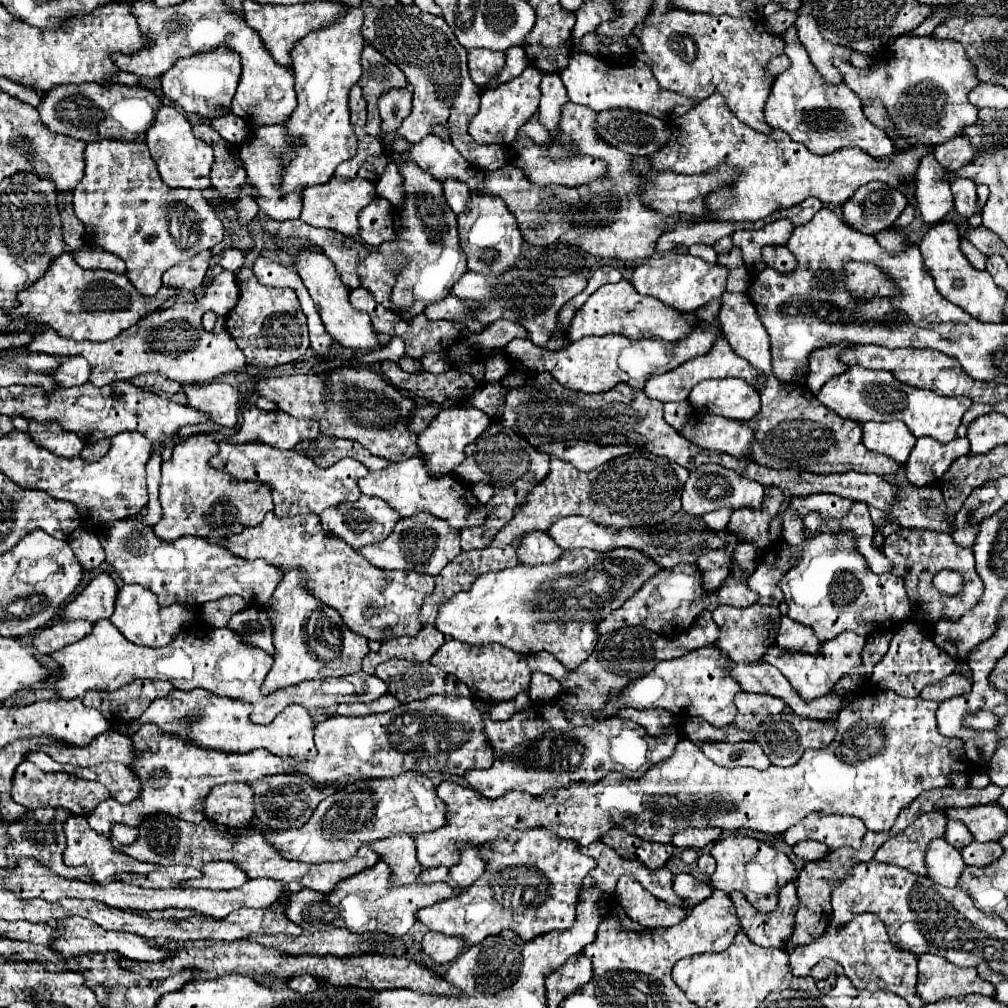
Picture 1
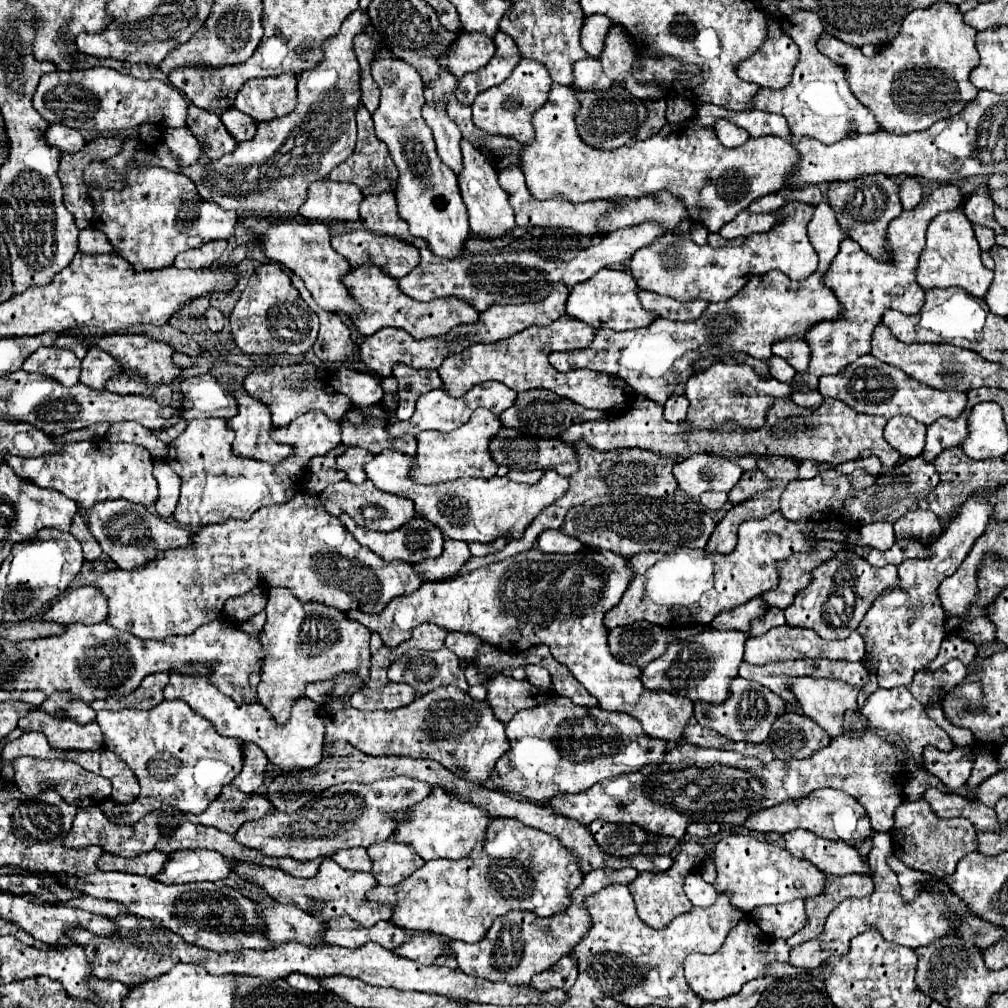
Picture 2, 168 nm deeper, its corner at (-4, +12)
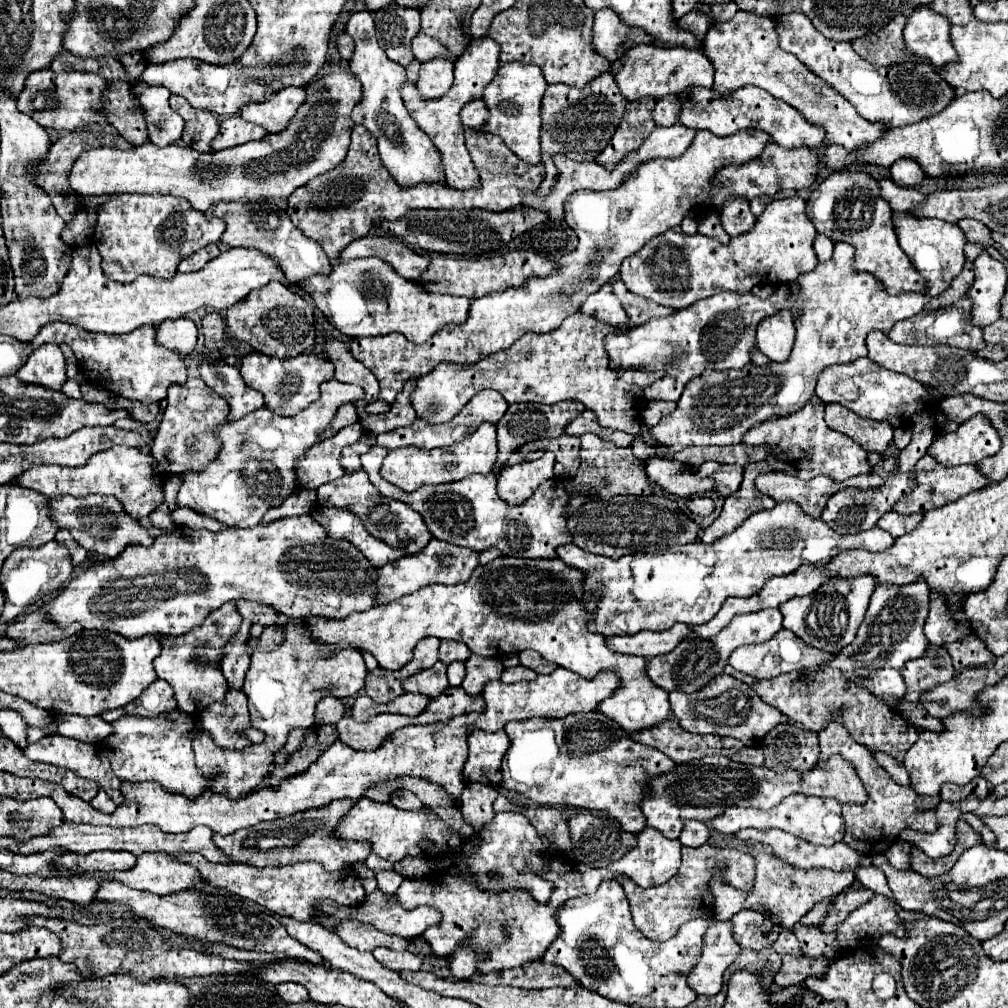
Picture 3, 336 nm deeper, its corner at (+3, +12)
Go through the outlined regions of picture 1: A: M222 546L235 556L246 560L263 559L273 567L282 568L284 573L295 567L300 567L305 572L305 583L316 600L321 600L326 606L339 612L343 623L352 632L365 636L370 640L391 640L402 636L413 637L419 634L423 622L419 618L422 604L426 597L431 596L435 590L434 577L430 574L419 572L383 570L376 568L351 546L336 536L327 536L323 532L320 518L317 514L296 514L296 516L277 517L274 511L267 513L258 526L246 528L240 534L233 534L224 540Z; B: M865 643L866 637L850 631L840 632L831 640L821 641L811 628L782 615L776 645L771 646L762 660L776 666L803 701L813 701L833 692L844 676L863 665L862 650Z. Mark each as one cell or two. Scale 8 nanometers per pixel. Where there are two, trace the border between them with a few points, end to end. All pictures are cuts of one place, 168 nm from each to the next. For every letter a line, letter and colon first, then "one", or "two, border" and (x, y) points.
A: one
B: two, border (823, 641), (820, 646), (820, 652), (816, 654), (784, 650), (776, 644)

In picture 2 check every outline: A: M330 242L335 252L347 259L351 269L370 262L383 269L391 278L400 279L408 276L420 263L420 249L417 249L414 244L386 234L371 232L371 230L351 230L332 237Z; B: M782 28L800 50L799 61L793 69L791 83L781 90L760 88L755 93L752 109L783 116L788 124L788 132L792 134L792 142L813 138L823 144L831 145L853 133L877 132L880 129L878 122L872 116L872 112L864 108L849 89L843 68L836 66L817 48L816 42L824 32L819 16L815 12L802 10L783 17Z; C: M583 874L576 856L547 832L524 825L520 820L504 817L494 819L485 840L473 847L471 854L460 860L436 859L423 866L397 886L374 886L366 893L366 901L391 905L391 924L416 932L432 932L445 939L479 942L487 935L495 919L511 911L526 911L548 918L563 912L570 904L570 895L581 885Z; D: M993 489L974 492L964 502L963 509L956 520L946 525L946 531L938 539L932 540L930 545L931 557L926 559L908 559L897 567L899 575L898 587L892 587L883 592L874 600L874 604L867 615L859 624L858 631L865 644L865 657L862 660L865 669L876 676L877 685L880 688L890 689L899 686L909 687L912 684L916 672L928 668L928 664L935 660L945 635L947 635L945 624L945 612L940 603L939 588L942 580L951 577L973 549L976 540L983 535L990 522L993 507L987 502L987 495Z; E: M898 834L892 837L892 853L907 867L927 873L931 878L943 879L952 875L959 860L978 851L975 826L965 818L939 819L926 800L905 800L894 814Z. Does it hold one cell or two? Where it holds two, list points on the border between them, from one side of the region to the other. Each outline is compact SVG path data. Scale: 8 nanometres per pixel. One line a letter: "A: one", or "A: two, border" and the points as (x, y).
A: one
B: one
C: one
D: one
E: one

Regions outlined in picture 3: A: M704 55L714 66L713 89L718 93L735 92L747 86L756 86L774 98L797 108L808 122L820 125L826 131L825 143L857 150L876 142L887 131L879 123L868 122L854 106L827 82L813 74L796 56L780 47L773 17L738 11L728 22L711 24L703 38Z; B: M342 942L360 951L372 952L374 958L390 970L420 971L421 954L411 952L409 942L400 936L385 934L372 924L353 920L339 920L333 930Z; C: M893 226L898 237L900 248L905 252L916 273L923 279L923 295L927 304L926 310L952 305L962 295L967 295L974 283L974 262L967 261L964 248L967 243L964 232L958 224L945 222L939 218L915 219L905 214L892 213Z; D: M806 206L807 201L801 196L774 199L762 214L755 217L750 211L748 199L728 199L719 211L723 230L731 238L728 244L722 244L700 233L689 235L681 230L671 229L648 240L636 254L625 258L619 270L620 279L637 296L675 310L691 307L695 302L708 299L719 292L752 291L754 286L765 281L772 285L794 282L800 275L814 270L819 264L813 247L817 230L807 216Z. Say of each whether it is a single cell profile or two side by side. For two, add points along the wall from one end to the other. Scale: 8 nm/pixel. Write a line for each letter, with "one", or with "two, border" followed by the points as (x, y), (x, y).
A: one
B: two, border (409, 949), (395, 950), (389, 947), (378, 946), (372, 952)
C: two, border (966, 260), (961, 272), (952, 281), (950, 286), (938, 296), (927, 301)
D: two, border (755, 217), (753, 226), (749, 231), (731, 238)

